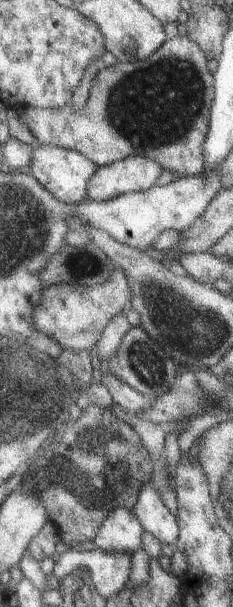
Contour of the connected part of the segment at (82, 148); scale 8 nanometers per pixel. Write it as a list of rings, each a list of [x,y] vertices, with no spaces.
[[[179,36],[169,41],[146,61],[138,63],[118,63],[114,67],[101,65],[99,73],[91,83],[91,92],[84,109],[68,107],[36,108],[21,106],[16,108],[22,121],[36,133],[40,145],[52,145],[78,151],[101,167],[112,166],[122,159],[144,155],[162,163],[179,178],[204,174],[208,167],[204,159],[204,143],[208,142],[211,127],[211,108],[215,102],[215,74],[210,71],[209,58],[204,49],[190,37]]]

